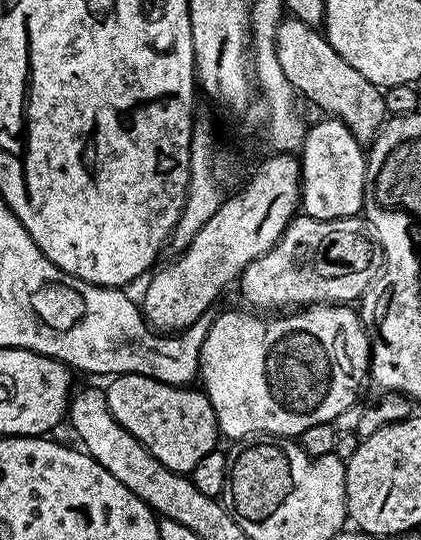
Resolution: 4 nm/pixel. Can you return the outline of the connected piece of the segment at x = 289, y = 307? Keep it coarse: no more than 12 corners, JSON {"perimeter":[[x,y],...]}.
{"perimeter":[[297,215],[238,278],[252,311],[363,298],[382,254],[360,217]]}

